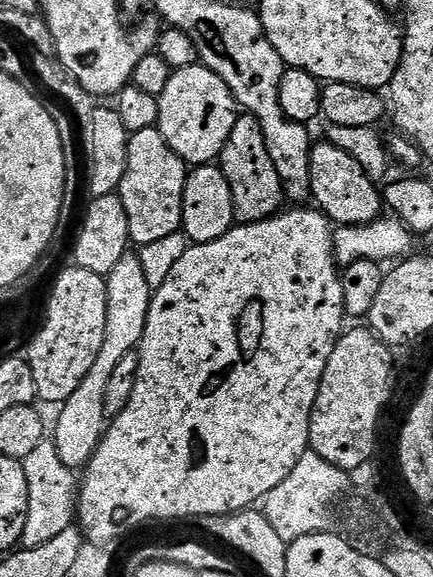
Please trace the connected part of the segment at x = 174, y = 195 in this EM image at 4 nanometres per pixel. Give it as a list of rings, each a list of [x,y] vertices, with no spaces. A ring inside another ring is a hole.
[[[158,127],[130,133],[129,158],[125,162],[125,178],[117,195],[125,206],[129,218],[131,244],[142,246],[157,242],[183,227],[183,195],[188,165],[171,149]]]

